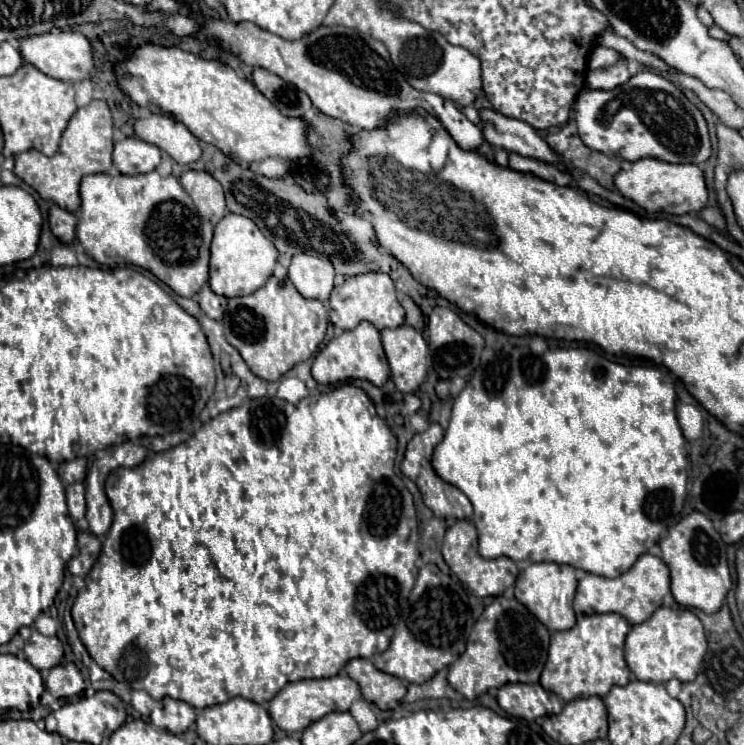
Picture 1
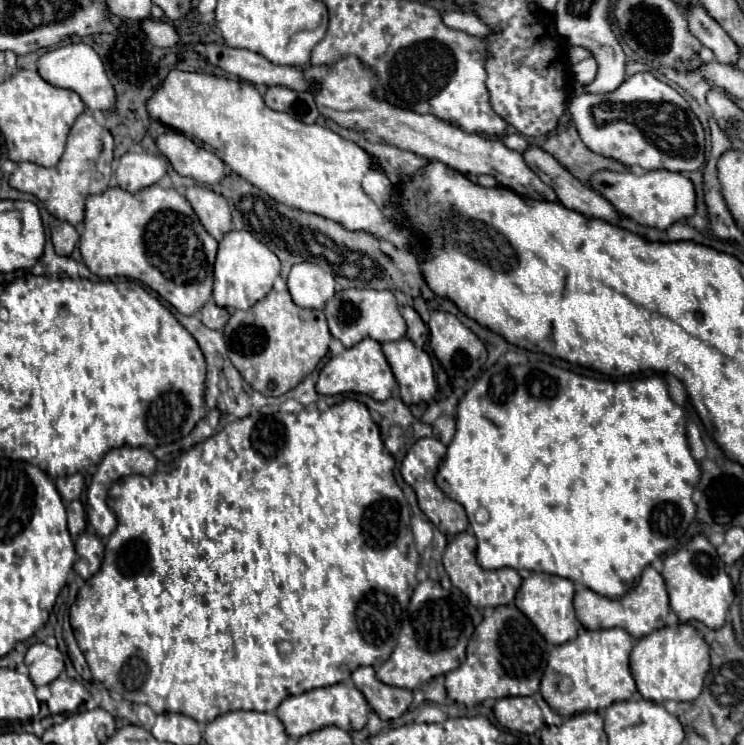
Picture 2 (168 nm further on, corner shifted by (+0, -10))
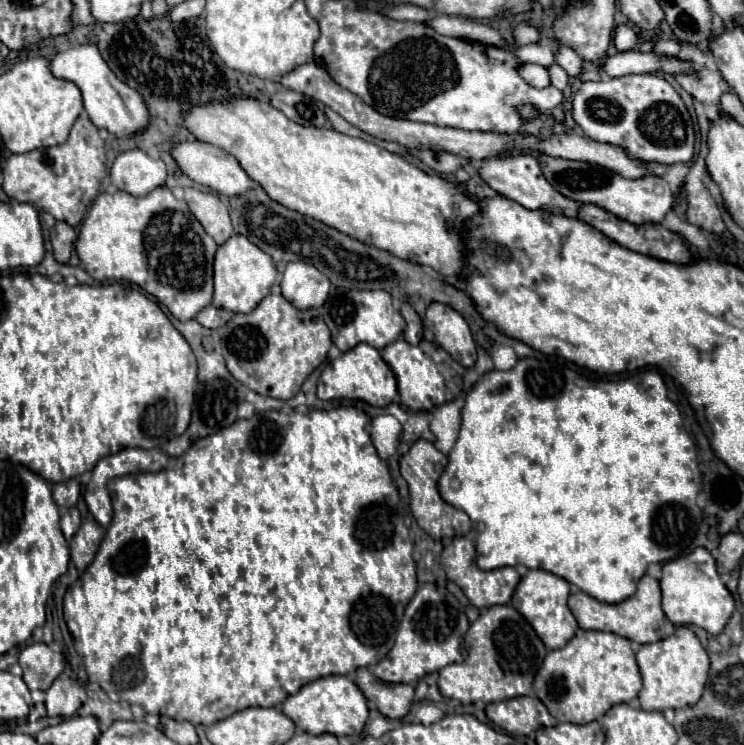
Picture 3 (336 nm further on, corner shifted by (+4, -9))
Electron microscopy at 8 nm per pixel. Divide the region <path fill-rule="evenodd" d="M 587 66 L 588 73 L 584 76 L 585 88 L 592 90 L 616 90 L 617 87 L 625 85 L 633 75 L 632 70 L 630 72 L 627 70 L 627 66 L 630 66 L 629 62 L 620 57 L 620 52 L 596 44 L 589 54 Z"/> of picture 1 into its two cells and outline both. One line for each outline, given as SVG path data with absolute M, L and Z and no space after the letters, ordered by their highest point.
M595 44L588 57L588 71L611 68L616 66L620 59L620 52L617 50Z
M620 59L616 66L611 68L588 71L584 76L585 88L592 90L616 90L617 87L625 85L625 82L632 78L632 70L629 72L627 66L630 66L626 59Z

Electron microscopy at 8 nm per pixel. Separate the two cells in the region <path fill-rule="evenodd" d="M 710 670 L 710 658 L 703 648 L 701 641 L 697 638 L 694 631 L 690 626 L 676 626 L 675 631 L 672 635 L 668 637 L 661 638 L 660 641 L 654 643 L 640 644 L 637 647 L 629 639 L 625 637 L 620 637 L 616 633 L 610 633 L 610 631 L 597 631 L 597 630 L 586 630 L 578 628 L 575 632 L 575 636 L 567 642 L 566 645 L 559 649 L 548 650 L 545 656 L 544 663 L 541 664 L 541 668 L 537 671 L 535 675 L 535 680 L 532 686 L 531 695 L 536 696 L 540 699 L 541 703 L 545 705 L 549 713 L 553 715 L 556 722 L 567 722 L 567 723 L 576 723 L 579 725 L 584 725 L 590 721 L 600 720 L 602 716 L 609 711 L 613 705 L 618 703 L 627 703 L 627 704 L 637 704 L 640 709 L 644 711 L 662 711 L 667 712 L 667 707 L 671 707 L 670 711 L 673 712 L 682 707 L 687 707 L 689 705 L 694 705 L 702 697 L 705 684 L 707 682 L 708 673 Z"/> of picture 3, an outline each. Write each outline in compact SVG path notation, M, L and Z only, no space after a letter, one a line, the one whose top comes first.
M676 626L672 635L654 643L637 645L635 652L637 666L642 677L642 688L636 703L640 709L667 712L667 707L671 707L670 711L673 712L679 708L694 705L702 697L710 670L710 658L690 626Z
M578 628L566 645L547 651L535 675L531 695L540 699L557 723L584 725L599 721L613 705L637 703L642 677L635 649L633 642L616 633Z

